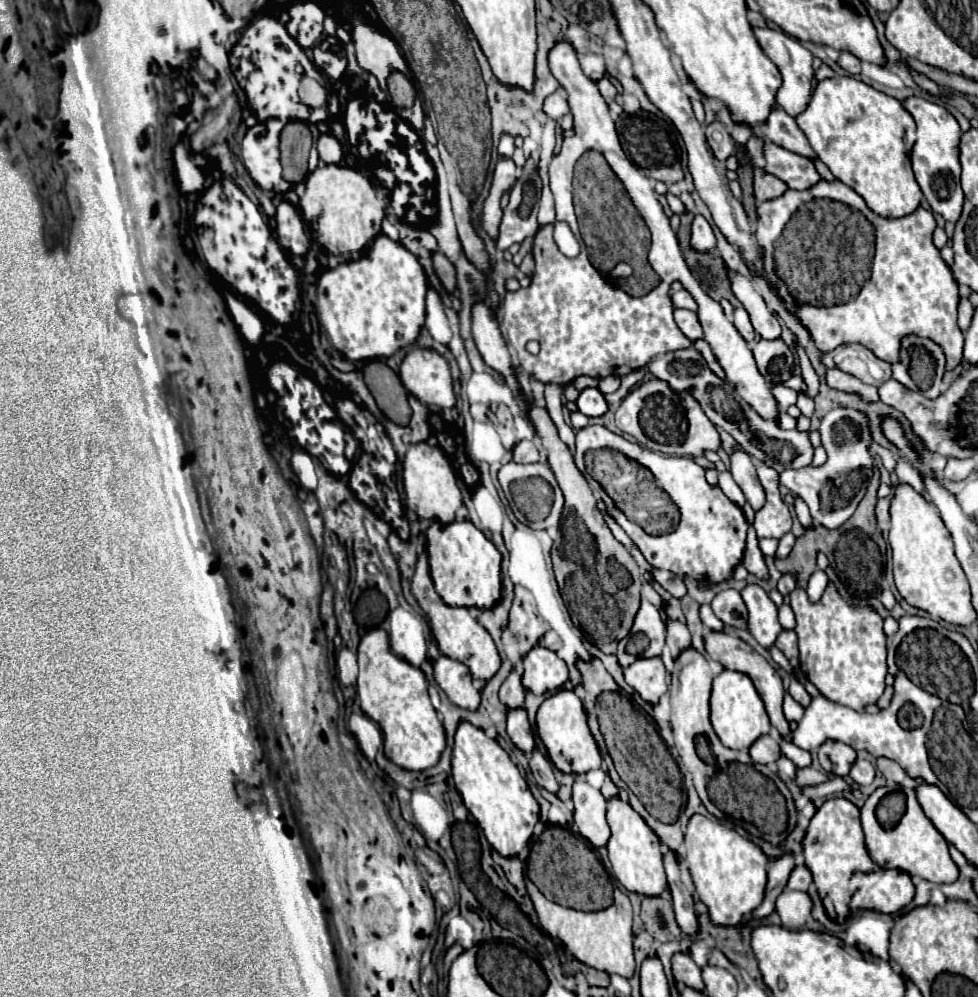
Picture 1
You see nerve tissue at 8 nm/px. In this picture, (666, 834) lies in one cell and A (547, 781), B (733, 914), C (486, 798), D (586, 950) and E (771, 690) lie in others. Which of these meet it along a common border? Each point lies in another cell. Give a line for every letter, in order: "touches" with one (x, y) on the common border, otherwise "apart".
A: apart
B: touches (683, 835)
C: apart
D: apart
E: apart

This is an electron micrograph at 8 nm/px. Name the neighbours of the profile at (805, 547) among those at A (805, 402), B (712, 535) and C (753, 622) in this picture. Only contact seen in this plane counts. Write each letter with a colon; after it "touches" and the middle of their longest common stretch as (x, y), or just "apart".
A: apart
B: apart
C: apart

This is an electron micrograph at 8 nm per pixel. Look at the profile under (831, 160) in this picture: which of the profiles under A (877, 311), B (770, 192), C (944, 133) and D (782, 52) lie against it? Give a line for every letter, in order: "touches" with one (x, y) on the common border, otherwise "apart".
A: touches (868, 205)
B: apart
C: touches (912, 147)
D: touches (808, 101)

